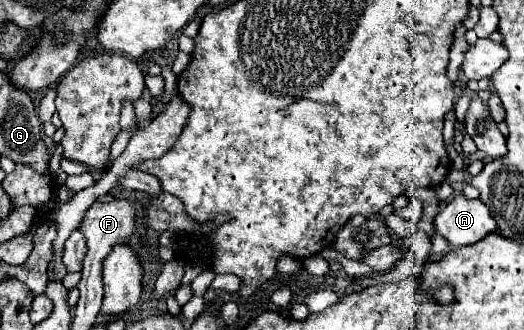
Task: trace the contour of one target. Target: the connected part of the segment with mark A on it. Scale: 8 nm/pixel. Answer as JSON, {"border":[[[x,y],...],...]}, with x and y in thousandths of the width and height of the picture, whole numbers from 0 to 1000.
{"border":[[[868,591],[826,664],[826,688],[845,712],[861,755],[903,742],[918,718],[948,700],[933,633],[914,603],[887,603]]]}

